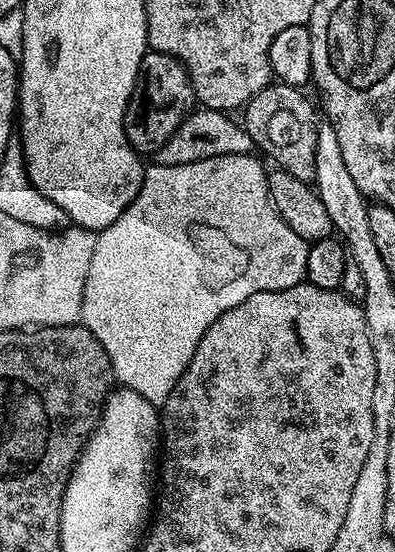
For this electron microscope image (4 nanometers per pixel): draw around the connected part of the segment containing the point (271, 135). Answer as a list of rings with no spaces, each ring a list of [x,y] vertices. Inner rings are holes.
[[[272,84],[253,96],[242,111],[242,125],[247,127],[252,143],[259,146],[275,161],[280,170],[287,170],[297,179],[308,183],[315,181],[317,168],[317,132],[320,119],[315,118],[317,106],[303,95],[302,89]]]

